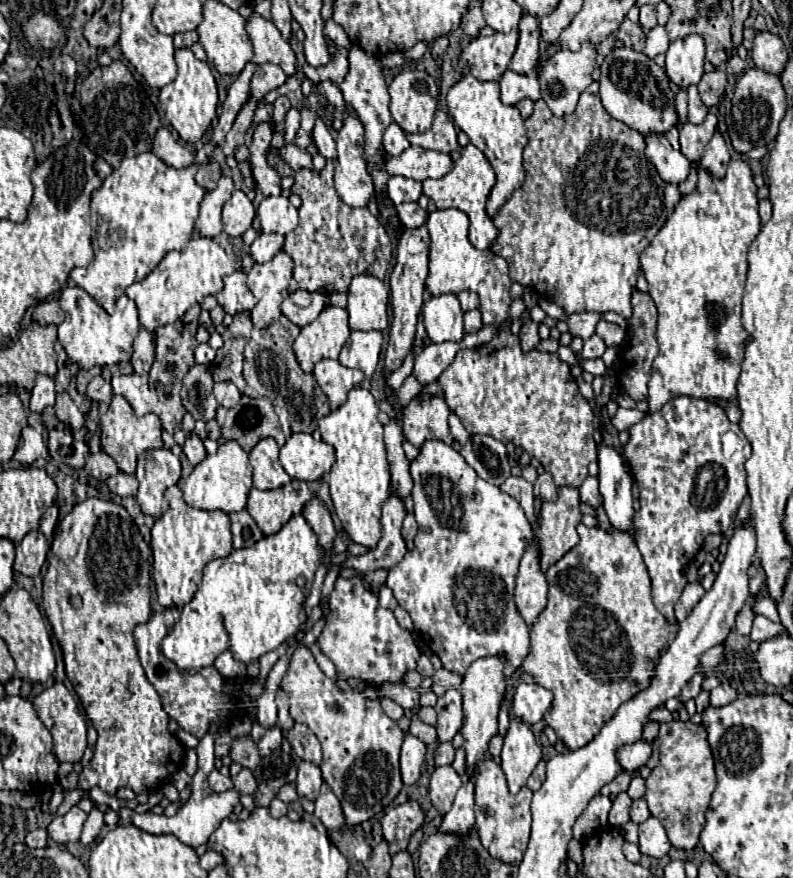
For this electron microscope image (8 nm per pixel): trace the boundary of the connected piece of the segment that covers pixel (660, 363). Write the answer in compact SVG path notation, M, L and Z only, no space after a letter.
M731 159L729 167L727 167L727 175L723 179L713 177L707 169L697 171L697 187L693 189L693 193L683 195L679 199L679 203L675 205L667 223L659 229L659 233L653 237L649 247L643 249L641 269L645 271L645 277L649 283L649 293L659 309L659 325L657 325L659 355L653 361L653 373L649 379L649 413L659 411L667 401L671 401L679 395L701 397L701 399L719 399L723 405L735 401L735 397L737 397L735 385L737 385L737 379L741 373L741 361L743 361L743 341L749 337L749 333L741 325L741 297L743 297L743 287L745 287L745 277L747 277L747 251L749 251L749 245L753 243L753 239L757 237L759 229L761 229L761 219L759 219L759 211L757 211L757 187L753 183L751 167L743 159Z

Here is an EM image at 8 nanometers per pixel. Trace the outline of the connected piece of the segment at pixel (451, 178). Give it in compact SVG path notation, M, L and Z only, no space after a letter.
M467 145L461 149L461 157L455 161L453 171L449 171L441 179L425 179L423 181L423 193L435 203L437 209L455 207L455 209L467 213L469 223L471 223L469 225L469 241L477 249L489 249L489 245L497 237L497 227L493 225L493 221L489 219L489 215L485 211L485 203L487 203L487 197L489 197L493 185L495 185L493 167L489 165L485 155L475 145Z

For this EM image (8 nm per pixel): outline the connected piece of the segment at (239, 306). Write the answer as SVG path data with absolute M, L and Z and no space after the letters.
M235 271L227 277L223 277L225 287L215 295L219 305L225 309L225 313L235 315L241 311L249 311L255 307L257 299L247 287L247 275L243 271Z

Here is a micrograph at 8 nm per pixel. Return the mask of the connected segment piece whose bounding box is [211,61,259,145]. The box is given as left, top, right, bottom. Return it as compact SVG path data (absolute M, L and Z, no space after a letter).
M249 61L249 63L245 65L245 69L241 71L241 75L237 77L237 81L231 85L231 89L229 89L229 93L227 93L227 99L225 99L225 103L223 103L223 111L221 111L221 115L219 115L219 123L217 123L217 127L215 127L215 131L213 131L213 137L211 137L211 141L213 141L215 145L221 145L221 143L223 143L225 133L231 129L231 125L233 125L237 113L239 113L241 107L249 101L249 95L251 95L251 77L253 77L253 73L255 73L257 69L259 69L259 65L255 65L255 63Z

